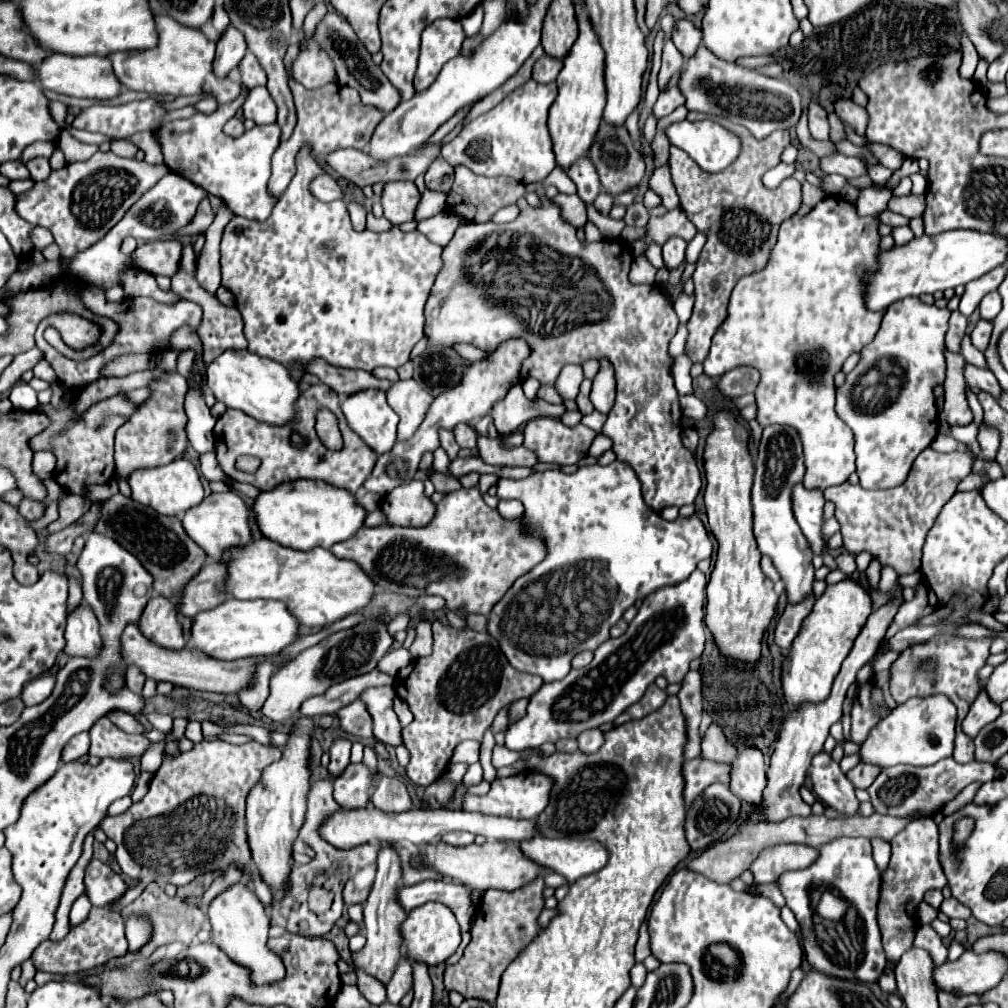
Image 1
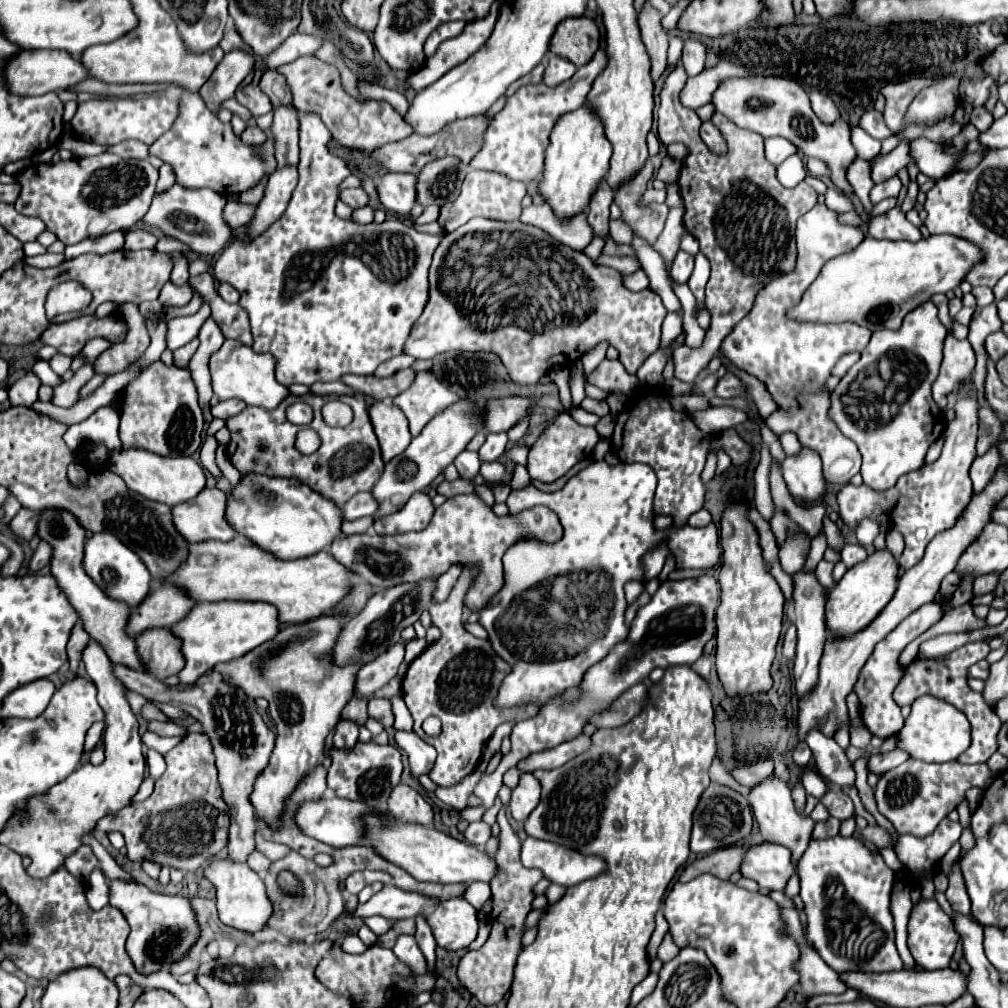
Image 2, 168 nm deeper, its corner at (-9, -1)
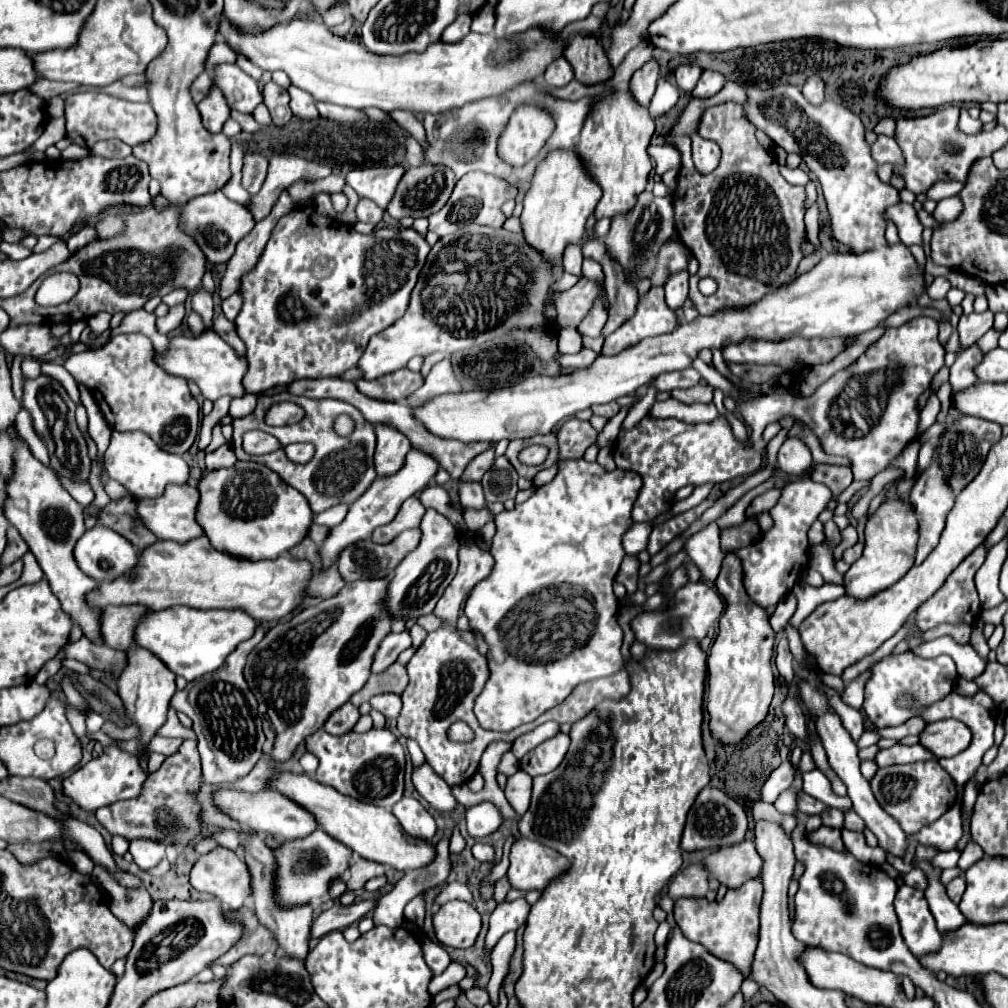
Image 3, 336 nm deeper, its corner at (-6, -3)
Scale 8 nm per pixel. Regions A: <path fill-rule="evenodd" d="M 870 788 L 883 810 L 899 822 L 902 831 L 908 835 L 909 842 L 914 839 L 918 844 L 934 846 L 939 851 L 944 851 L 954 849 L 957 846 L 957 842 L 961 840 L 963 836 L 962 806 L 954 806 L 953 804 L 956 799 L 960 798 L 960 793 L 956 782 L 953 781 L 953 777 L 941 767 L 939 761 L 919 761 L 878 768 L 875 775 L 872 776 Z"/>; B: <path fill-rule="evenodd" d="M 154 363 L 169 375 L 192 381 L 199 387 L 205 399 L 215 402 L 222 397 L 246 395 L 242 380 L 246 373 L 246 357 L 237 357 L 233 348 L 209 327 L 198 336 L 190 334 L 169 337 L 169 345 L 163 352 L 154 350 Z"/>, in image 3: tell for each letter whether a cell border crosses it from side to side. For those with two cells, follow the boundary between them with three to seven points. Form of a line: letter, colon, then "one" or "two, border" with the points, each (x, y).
A: two, border (953, 806), (914, 834), (908, 835)
B: one

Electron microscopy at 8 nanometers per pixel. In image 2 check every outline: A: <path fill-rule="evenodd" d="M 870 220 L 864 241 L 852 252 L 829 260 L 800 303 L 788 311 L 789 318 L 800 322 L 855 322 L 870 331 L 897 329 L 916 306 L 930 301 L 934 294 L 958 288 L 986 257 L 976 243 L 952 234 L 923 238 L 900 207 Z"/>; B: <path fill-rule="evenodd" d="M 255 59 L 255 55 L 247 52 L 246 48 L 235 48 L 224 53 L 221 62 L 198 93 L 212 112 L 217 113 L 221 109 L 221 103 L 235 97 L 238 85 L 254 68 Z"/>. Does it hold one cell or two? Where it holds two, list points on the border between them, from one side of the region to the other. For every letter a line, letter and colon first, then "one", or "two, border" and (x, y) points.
A: two, border (868, 235), (877, 239), (913, 242), (922, 238)
B: one

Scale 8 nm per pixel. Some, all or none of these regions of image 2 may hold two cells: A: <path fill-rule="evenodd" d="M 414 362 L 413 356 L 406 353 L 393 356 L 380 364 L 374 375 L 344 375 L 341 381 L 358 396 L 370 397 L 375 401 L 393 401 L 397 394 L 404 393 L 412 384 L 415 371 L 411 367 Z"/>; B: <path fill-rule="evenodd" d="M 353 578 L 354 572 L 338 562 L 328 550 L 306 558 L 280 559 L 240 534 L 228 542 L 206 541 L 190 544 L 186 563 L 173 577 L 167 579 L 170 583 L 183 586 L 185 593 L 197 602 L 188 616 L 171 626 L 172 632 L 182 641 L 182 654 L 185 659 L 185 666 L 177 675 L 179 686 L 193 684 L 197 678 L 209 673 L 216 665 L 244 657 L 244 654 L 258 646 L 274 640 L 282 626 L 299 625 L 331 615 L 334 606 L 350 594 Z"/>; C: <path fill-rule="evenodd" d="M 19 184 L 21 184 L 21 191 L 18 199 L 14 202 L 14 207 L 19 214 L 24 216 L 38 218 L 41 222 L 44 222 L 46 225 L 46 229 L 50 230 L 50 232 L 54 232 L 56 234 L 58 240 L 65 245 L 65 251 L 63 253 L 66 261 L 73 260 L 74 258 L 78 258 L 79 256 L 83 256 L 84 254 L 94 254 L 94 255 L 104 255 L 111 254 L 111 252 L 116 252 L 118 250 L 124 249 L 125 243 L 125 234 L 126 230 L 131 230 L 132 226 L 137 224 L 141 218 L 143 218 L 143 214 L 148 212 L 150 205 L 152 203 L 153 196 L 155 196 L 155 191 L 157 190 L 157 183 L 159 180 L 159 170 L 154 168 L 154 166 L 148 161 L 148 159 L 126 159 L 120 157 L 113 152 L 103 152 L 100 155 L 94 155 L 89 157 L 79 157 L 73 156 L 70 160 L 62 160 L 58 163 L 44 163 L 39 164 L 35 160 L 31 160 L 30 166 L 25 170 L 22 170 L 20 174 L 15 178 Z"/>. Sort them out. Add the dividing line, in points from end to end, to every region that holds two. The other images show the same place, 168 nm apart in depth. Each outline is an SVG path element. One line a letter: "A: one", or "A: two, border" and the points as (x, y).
A: two, border (410, 368), (402, 368), (382, 377), (374, 375)
B: two, border (197, 603), (204, 600), (266, 601), (276, 607), (278, 619), (282, 625)
C: two, border (124, 231), (119, 229), (97, 237), (86, 237), (76, 243), (65, 245)

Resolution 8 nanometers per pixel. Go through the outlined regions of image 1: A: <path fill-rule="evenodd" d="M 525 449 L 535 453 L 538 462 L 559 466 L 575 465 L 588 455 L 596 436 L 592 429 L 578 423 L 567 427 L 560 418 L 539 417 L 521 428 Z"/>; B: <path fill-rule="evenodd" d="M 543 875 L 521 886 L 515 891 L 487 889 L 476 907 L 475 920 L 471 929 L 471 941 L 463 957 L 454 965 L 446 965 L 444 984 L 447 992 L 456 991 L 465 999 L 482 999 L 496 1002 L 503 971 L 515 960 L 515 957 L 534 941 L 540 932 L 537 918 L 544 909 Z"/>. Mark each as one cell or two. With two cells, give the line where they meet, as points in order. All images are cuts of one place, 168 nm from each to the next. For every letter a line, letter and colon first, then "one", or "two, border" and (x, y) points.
A: one
B: one

